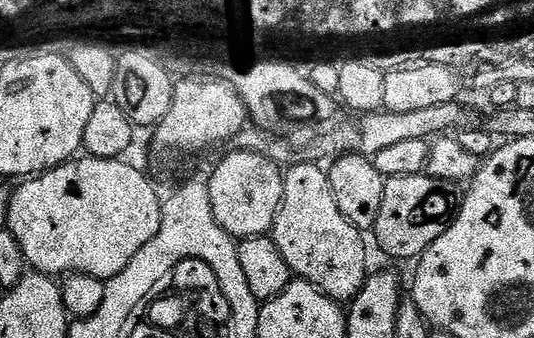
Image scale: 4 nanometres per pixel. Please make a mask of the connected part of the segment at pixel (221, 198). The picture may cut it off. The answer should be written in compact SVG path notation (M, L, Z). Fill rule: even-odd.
M233 149L231 153L232 154L226 155L225 158L213 168L212 175L207 175L206 178L208 187L210 188L210 205L214 208L214 220L222 229L224 229L224 231L232 235L232 237L237 240L243 240L245 238L259 238L267 235L269 231L271 231L272 225L276 222L276 214L280 210L282 196L284 195L284 175L281 167L277 165L277 163L273 162L267 154L256 154L253 150Z

